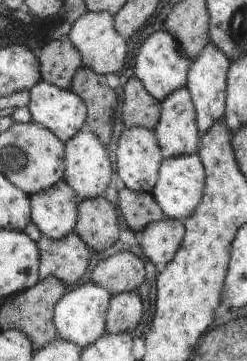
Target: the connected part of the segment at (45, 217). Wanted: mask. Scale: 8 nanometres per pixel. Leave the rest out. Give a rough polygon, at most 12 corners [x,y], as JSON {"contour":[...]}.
{"contour":[[63,178],[29,199],[31,221],[58,240],[80,200]]}

